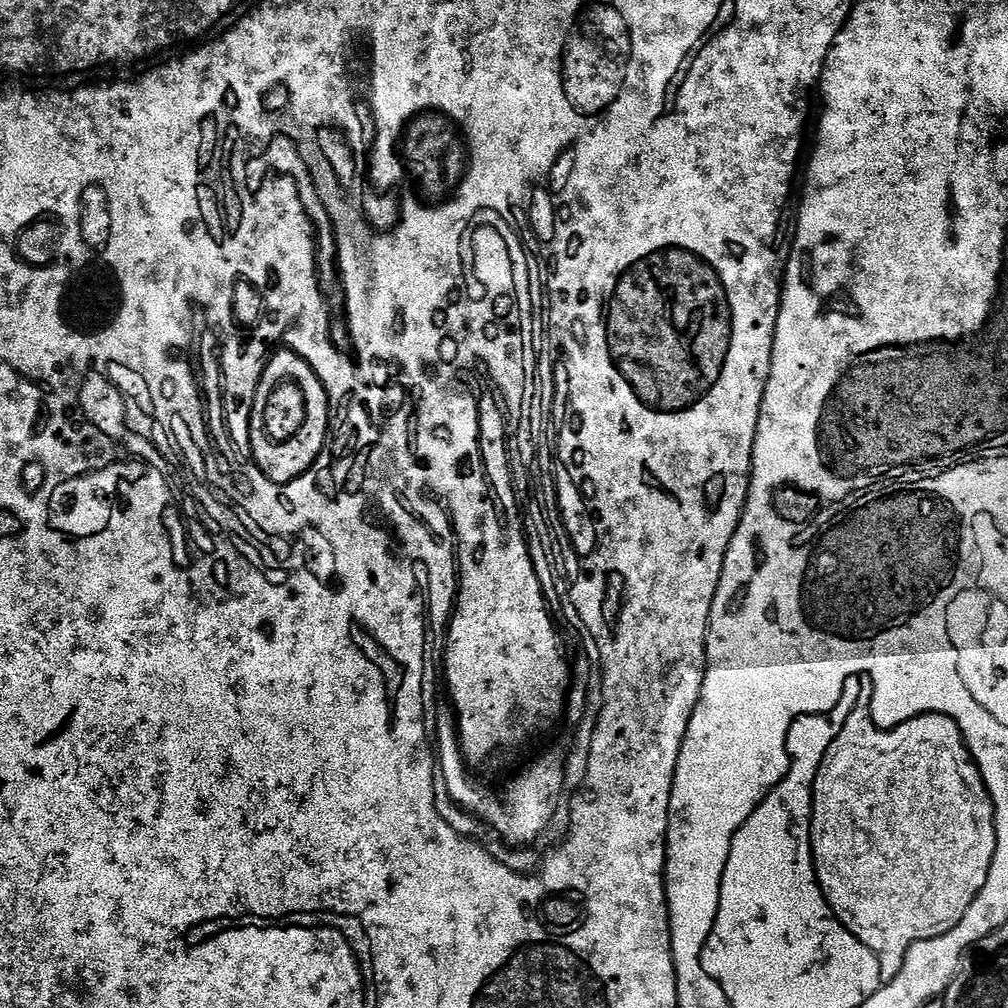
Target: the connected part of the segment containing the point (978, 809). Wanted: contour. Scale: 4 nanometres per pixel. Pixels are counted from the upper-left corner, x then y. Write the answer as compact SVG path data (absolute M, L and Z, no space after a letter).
M857 699L854 710L846 718L848 728L840 732L840 740L832 744L832 752L828 752L824 768L820 768L820 780L816 780L816 853L813 865L832 913L842 921L846 930L850 930L850 934L854 934L854 938L861 940L874 953L880 967L880 984L886 985L898 978L910 946L954 930L954 926L962 922L962 914L966 914L970 902L974 902L982 886L986 886L996 849L996 815L990 794L984 789L982 774L972 758L972 752L964 744L964 736L954 718L927 712L924 716L908 720L908 728L900 728L900 732L892 732L892 736L872 732L872 728L868 728L871 720L869 701Z

